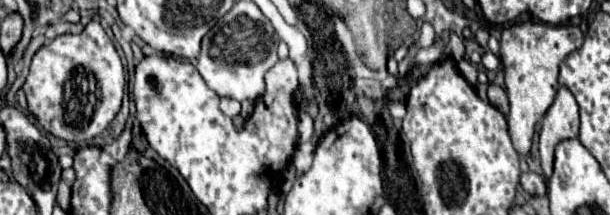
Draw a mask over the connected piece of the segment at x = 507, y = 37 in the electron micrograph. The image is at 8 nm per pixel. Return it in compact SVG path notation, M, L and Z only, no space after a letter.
M524 21L502 31L500 61L504 65L506 93L510 99L508 131L520 155L526 155L532 145L534 127L552 105L558 91L558 67L572 51L580 49L584 33L576 25L546 25L538 21Z

